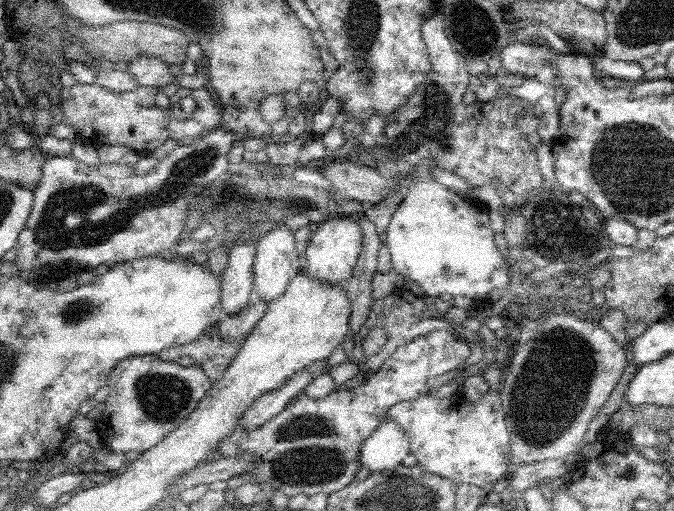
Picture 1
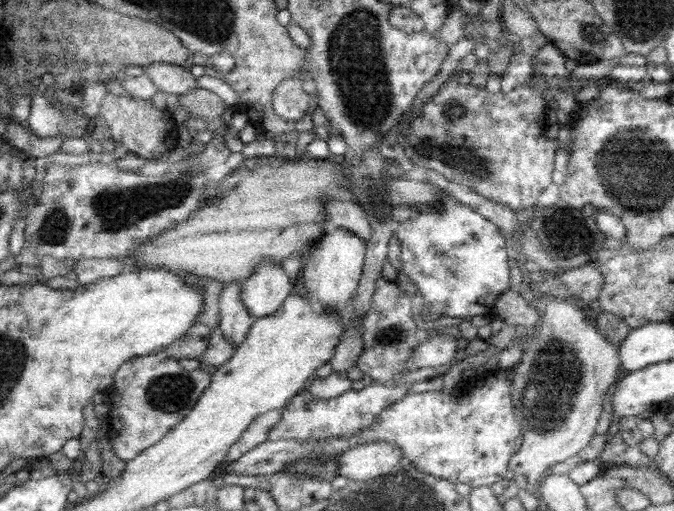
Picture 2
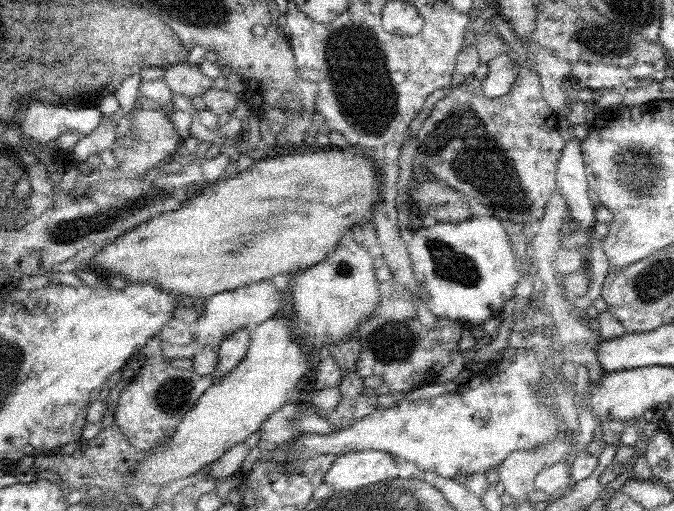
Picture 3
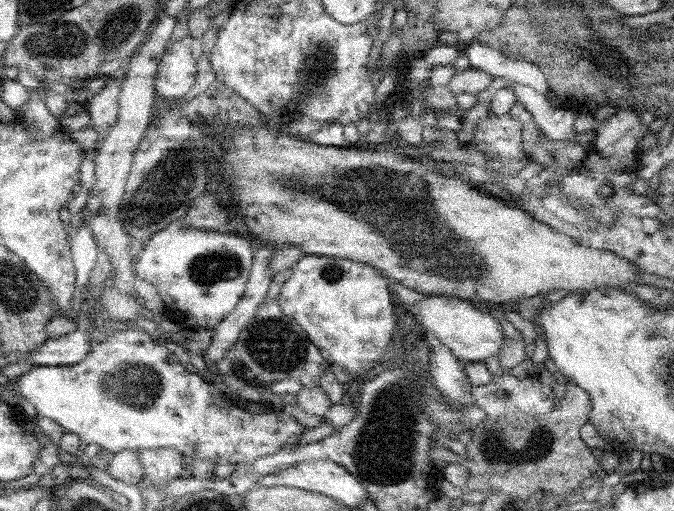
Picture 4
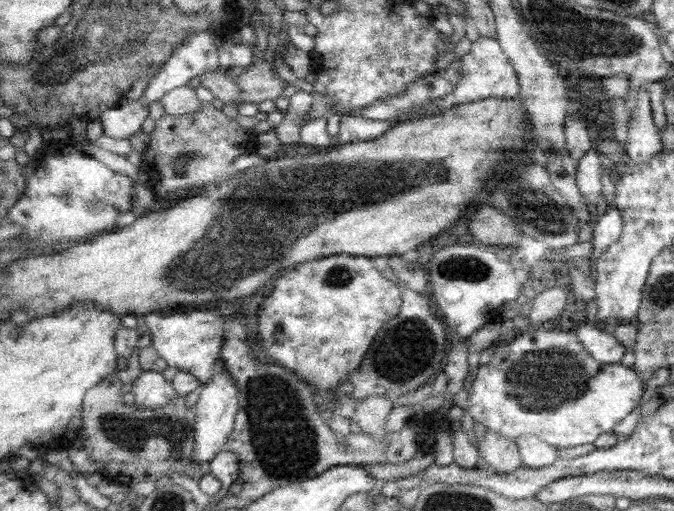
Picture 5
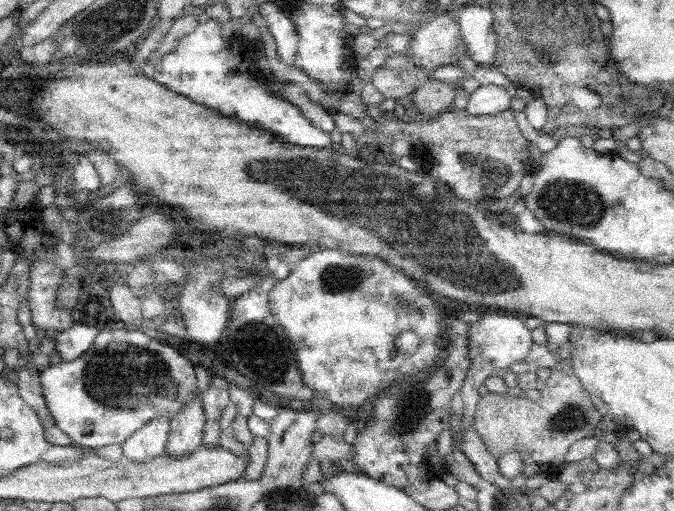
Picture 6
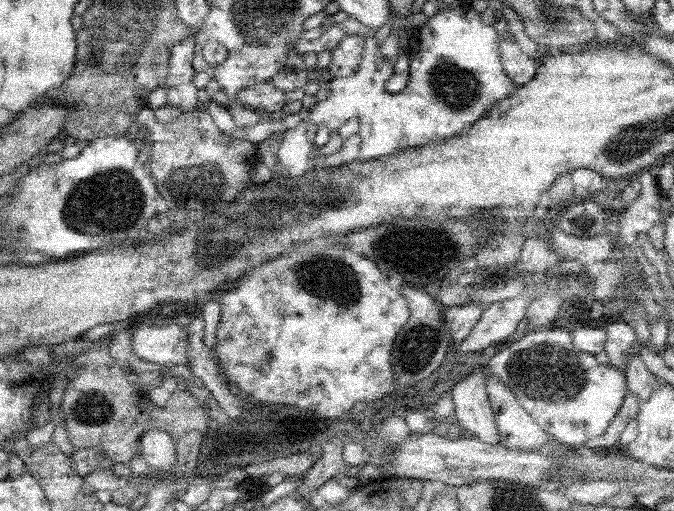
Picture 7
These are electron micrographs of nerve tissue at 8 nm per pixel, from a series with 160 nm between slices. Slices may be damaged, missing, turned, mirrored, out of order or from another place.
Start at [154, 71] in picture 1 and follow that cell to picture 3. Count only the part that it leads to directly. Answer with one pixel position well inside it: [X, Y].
[186, 80]

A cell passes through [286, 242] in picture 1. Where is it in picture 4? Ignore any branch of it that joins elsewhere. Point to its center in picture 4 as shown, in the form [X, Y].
[472, 337]

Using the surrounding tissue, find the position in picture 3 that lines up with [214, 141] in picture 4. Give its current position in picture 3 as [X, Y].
[459, 141]

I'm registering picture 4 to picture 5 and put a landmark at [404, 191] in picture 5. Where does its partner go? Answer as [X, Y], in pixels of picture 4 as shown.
[269, 191]

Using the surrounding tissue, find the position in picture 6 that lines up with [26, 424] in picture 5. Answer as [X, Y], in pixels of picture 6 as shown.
[647, 424]

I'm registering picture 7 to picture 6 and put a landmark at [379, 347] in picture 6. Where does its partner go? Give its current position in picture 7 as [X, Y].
[294, 347]

